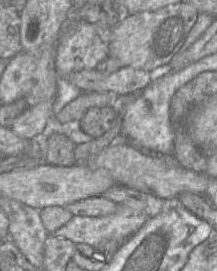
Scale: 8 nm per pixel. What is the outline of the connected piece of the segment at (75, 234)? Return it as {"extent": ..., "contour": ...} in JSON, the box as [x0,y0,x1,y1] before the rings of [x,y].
{"extent":[51,204,149,249],"contour":[[[118,204],[115,213],[102,217],[73,216],[66,224],[51,233],[75,244],[85,243],[96,249],[102,241],[128,239],[149,217],[140,210]]]}

